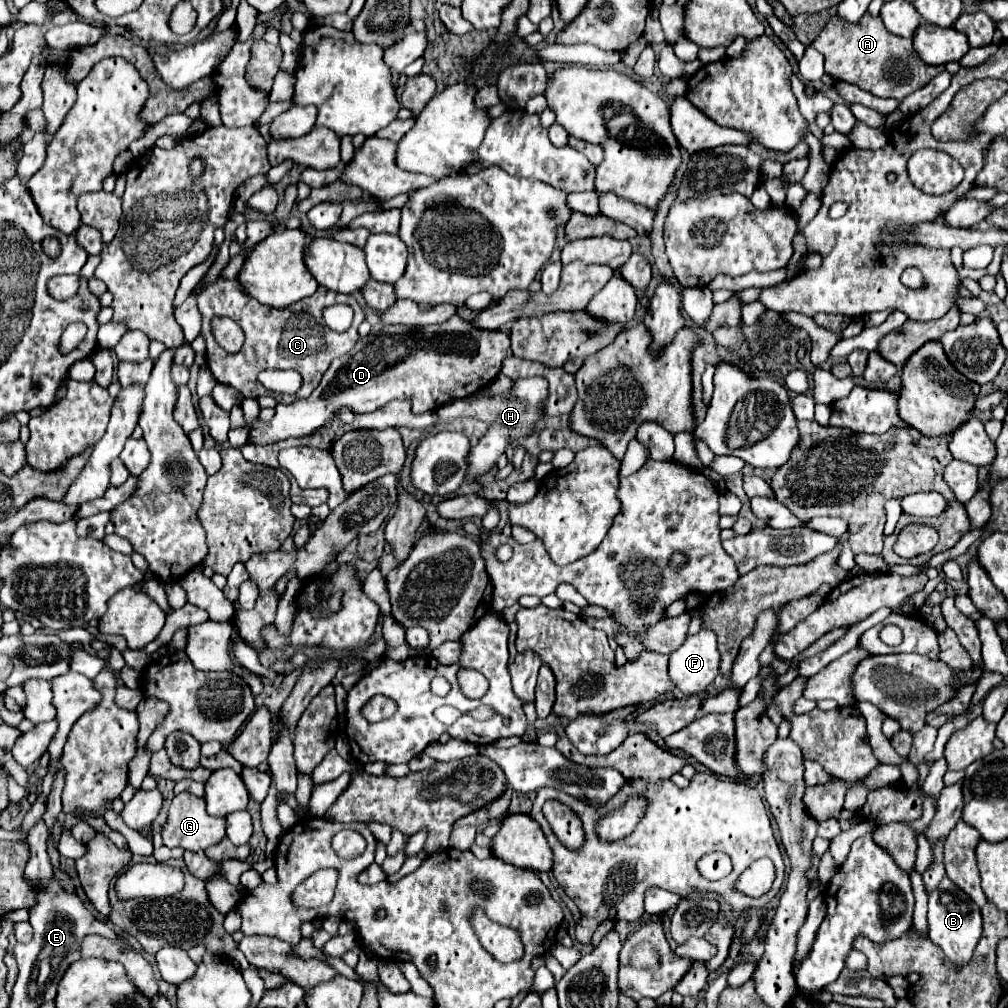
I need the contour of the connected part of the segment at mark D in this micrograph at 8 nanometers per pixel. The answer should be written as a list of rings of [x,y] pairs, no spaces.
[[[453,315],[443,325],[431,327],[407,327],[407,325],[377,325],[371,333],[355,343],[345,355],[337,357],[329,369],[325,371],[319,387],[305,399],[297,399],[293,403],[279,403],[277,413],[271,421],[255,419],[251,423],[245,421],[241,405],[231,409],[231,429],[249,427],[249,443],[253,445],[271,445],[289,437],[307,437],[317,429],[329,425],[341,409],[351,409],[353,413],[371,413],[393,399],[411,399],[413,413],[421,415],[425,411],[437,411],[445,403],[453,399],[467,399],[475,395],[483,387],[487,387],[501,371],[501,359],[511,357],[509,335],[499,329],[479,329],[471,325],[471,321]]]

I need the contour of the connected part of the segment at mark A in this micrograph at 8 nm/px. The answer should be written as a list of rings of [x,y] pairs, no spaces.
[[[865,13],[857,23],[847,23],[833,15],[819,33],[819,37],[813,41],[813,47],[825,55],[827,75],[845,83],[853,83],[877,97],[903,99],[913,91],[925,87],[941,71],[945,71],[945,67],[933,67],[923,63],[923,59],[913,49],[911,39],[897,37],[885,31],[881,19],[869,13]]]

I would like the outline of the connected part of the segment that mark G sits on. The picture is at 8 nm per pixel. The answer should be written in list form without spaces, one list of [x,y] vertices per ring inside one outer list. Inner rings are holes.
[[[179,793],[173,797],[173,803],[169,807],[169,817],[163,825],[163,843],[167,847],[181,847],[185,851],[199,851],[207,849],[211,845],[217,845],[225,837],[225,819],[223,817],[211,817],[205,809],[205,799],[193,795],[193,793]]]

